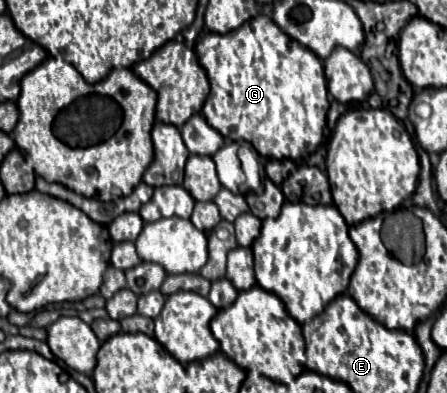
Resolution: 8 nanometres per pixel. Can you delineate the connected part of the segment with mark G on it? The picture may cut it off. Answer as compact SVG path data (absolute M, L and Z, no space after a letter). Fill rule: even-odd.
M256 16L234 32L202 36L196 56L212 86L204 118L224 138L246 140L260 156L274 160L302 160L316 152L328 112L324 66L316 54L286 36L268 16Z

